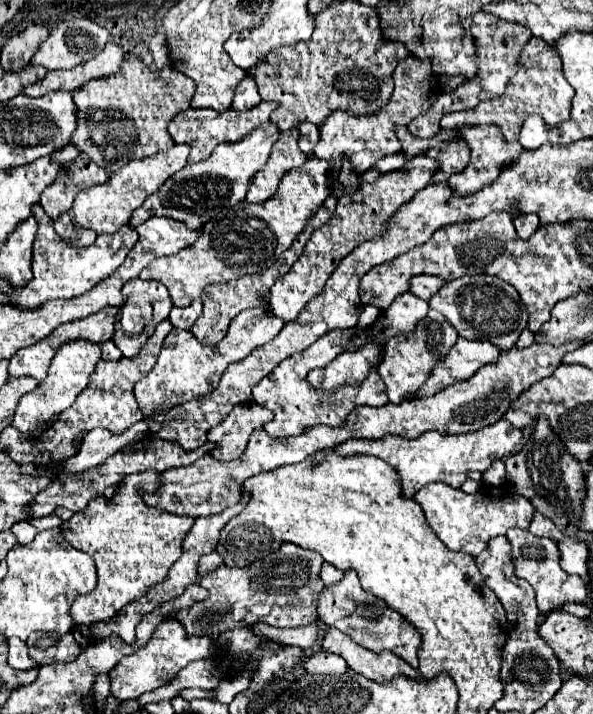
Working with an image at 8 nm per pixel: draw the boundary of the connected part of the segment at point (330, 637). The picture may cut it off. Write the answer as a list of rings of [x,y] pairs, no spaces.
[[[329,629],[327,637],[323,639],[323,649],[333,651],[335,655],[341,655],[349,669],[355,673],[365,675],[367,679],[373,679],[377,683],[391,681],[395,675],[405,675],[411,679],[421,679],[421,673],[413,669],[409,663],[405,663],[401,657],[397,657],[391,651],[373,653],[361,645],[357,645],[349,635]]]

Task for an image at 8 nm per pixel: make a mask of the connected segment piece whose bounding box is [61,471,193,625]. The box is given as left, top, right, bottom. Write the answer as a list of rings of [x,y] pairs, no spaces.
[[[157,471],[133,473],[133,475],[129,475],[129,479],[123,479],[123,483],[117,487],[117,491],[113,495],[115,499],[113,497],[105,499],[101,495],[101,497],[93,499],[83,511],[75,513],[69,521],[65,521],[61,525],[65,539],[75,549],[87,551],[95,559],[95,567],[99,573],[99,583],[97,583],[95,591],[85,595],[85,597],[75,599],[75,603],[71,607],[71,615],[73,615],[77,625],[111,619],[121,607],[125,607],[133,599],[139,599],[141,595],[145,595],[145,591],[149,591],[149,587],[163,583],[165,575],[169,573],[169,567],[181,557],[181,545],[183,545],[183,539],[189,533],[191,525],[193,525],[193,519],[179,517],[179,515],[173,515],[169,511],[161,511],[161,507],[149,507],[141,499],[141,493],[153,493],[153,491],[157,491],[159,485],[161,485],[161,479],[159,479]]]

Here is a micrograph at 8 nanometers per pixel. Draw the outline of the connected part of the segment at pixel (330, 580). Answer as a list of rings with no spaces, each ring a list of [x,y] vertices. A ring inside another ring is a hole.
[[[323,563],[323,569],[321,569],[321,579],[323,579],[325,587],[329,587],[329,585],[339,583],[339,581],[343,579],[343,571],[335,569],[335,567],[333,567],[333,565],[329,565],[329,563]]]

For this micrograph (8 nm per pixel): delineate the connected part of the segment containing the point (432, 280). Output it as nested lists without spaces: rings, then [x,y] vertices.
[[[415,275],[413,279],[411,279],[411,283],[409,283],[409,291],[413,293],[413,295],[417,295],[417,297],[421,297],[421,299],[429,299],[435,291],[437,291],[437,287],[441,287],[445,281],[443,279],[439,279],[439,277],[429,277],[429,275]]]

